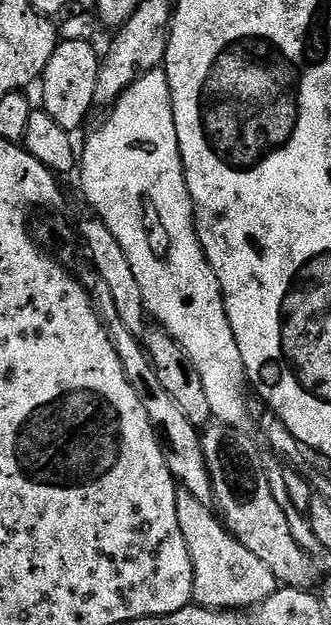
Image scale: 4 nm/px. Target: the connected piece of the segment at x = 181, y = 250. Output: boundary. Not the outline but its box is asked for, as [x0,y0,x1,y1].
[80,69,250,428]

